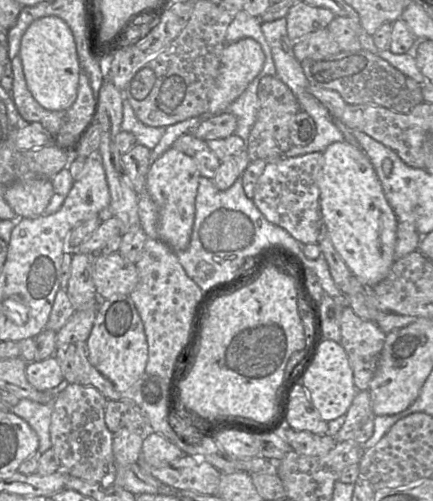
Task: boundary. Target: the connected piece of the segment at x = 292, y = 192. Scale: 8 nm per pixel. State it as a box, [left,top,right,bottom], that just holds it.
[251,153,328,244]

